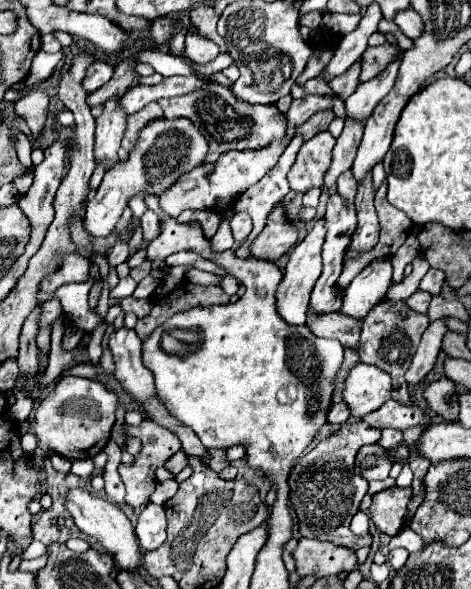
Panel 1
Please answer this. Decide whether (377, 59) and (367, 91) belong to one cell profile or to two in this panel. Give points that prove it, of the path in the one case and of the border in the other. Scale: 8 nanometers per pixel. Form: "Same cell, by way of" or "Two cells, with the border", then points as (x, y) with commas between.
Two cells, with the border (361, 83), (367, 82), (381, 74), (387, 68), (387, 65), (391, 64), (391, 61), (401, 60)

